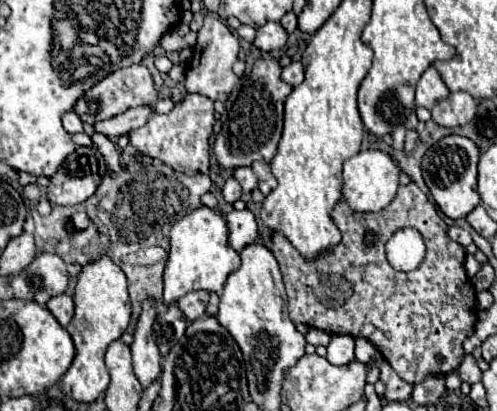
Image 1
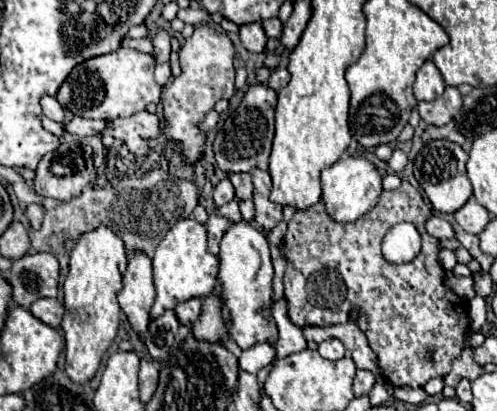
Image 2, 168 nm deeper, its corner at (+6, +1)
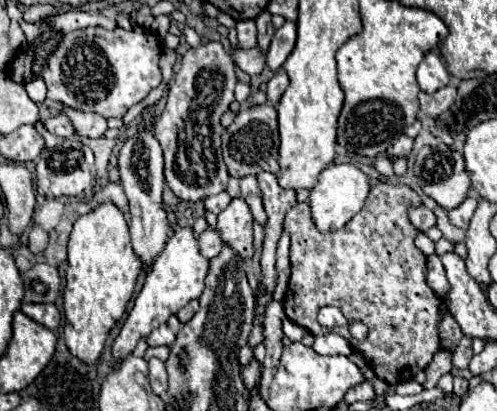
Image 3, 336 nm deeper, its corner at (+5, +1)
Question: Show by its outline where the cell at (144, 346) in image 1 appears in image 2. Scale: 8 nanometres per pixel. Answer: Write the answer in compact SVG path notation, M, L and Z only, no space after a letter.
M134 253L124 273L124 289L118 297L120 309L132 325L134 333L142 337L150 323L150 307L154 303L152 261L144 253Z

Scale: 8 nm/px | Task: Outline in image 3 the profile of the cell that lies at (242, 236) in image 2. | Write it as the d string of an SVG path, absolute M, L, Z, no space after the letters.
M235 197L217 215L217 231L223 243L235 249L241 257L249 259L253 255L253 217L245 199Z

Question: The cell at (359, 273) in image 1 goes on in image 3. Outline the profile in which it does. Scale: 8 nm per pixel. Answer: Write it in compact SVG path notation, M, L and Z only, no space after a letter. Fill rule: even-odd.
M377 183L369 191L363 209L339 231L319 233L313 225L307 203L297 203L295 207L291 207L283 221L283 229L291 235L291 281L283 301L285 315L293 323L307 329L311 335L327 335L329 331L335 331L345 337L349 345L359 351L373 367L375 375L389 385L409 381L419 369L425 369L431 363L433 355L441 349L441 341L437 335L441 299L437 299L437 295L425 281L425 255L413 243L417 229L409 223L407 217L407 209L411 205L421 205L419 195L411 187ZM325 305L339 307L347 321L363 321L369 327L369 337L359 343L345 327L323 329L317 323L317 313Z

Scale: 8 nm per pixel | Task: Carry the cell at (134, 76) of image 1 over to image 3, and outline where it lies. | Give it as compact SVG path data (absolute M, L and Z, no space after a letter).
M87 27L65 33L57 51L49 55L41 77L47 85L47 97L69 105L79 111L93 111L109 117L123 117L129 107L139 103L163 77L159 69L159 55L163 53L161 41L151 31L135 31L115 27L107 31L103 27Z

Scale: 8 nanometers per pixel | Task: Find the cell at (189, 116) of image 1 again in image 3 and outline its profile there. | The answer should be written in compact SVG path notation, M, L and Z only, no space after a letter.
M63 107L63 111L69 121L73 123L73 129L77 135L85 137L103 137L107 131L107 121L97 113L85 113L85 111L73 111L73 107Z

